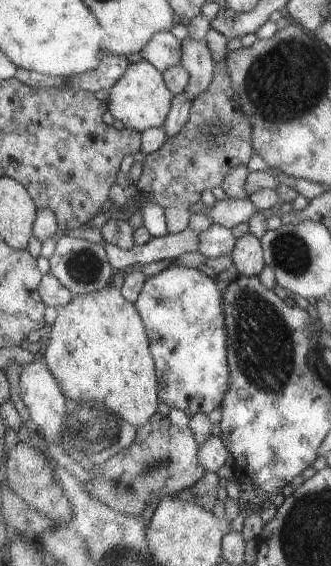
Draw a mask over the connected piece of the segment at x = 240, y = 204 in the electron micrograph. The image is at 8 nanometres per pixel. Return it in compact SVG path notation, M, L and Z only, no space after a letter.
M247 197L217 200L213 207L207 207L199 201L190 207L190 211L193 214L205 214L213 220L214 224L232 229L241 223L249 222L257 209Z

